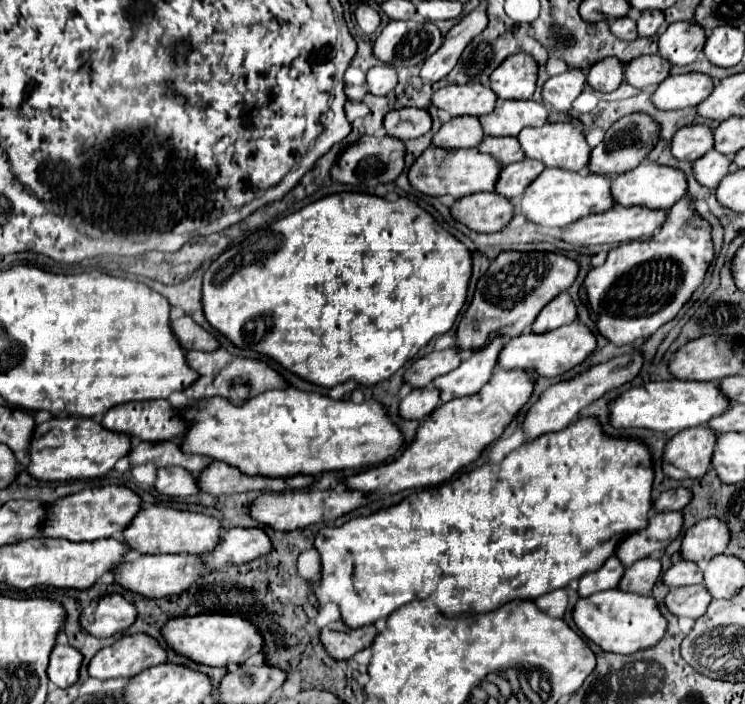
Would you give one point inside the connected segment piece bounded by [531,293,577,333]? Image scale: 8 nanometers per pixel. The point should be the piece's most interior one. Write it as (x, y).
(562, 311)

